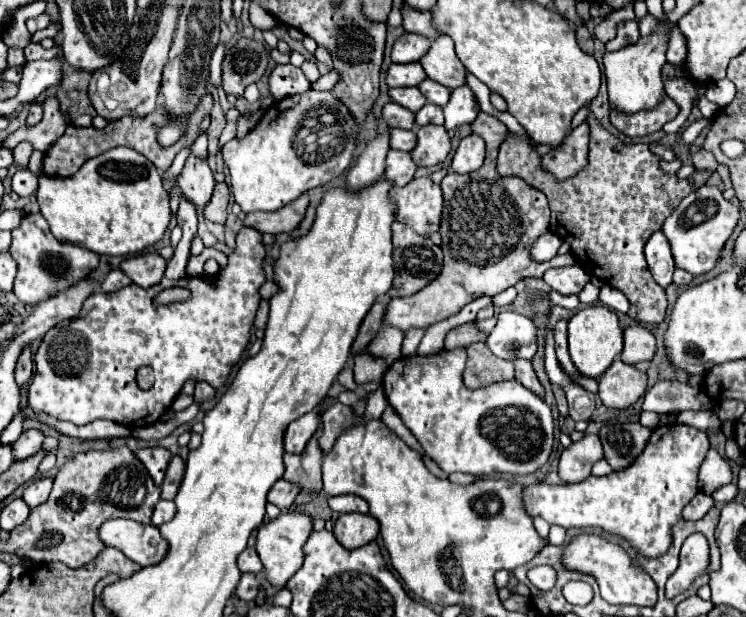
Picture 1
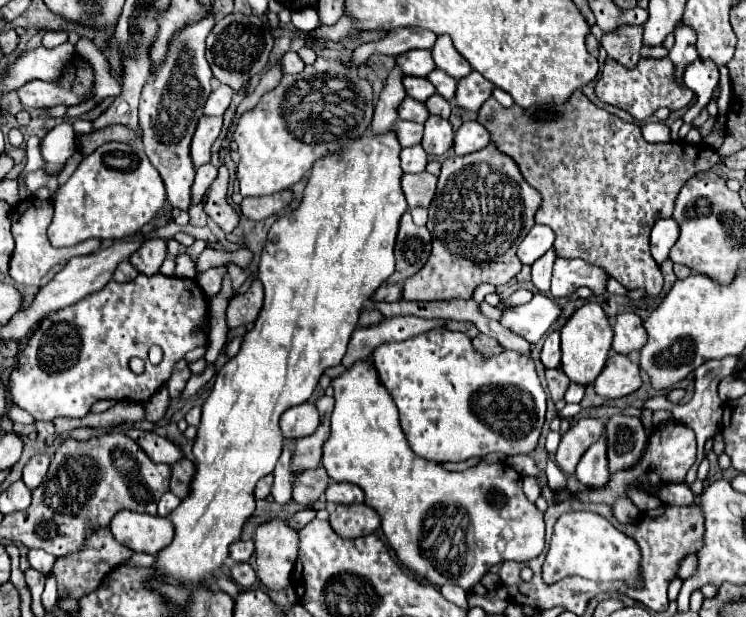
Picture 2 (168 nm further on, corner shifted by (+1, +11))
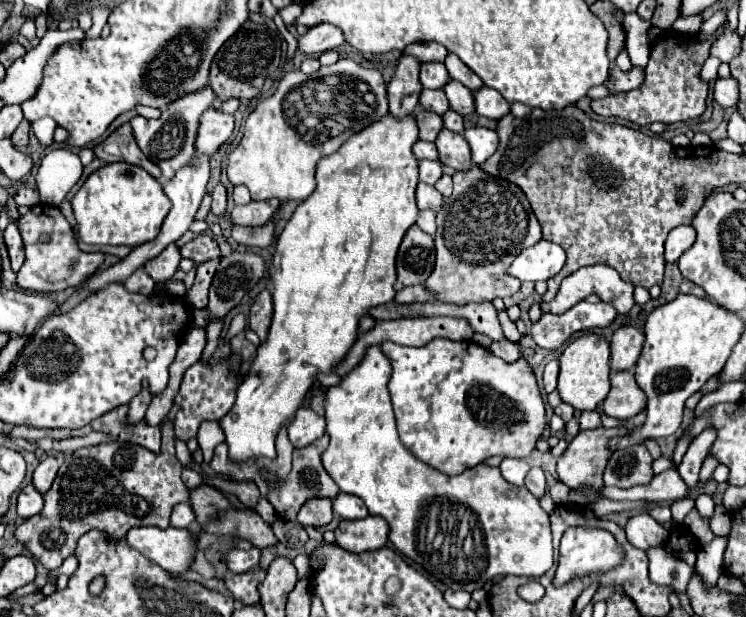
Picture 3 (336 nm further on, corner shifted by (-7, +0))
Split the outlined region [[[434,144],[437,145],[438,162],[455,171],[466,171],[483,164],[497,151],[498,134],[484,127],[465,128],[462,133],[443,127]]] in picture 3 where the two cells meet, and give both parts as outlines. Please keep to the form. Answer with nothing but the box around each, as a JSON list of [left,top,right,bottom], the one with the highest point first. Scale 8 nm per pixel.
[[463,127,498,165],[435,127,474,171]]

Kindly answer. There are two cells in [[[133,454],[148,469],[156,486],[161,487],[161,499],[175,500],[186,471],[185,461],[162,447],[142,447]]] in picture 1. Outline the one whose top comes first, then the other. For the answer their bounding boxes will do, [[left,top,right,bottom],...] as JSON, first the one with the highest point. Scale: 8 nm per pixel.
[[133,447,173,487],[161,455,186,500]]

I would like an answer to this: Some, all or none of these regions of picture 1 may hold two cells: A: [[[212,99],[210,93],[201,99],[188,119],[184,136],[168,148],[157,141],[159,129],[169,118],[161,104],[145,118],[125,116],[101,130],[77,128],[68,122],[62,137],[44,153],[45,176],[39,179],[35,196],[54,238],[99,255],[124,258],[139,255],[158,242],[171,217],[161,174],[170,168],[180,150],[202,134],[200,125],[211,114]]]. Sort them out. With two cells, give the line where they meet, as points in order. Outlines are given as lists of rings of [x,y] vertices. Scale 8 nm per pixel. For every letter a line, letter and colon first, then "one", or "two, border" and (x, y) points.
A: two, border (161, 173), (143, 155), (119, 145), (90, 157), (71, 175), (45, 176)

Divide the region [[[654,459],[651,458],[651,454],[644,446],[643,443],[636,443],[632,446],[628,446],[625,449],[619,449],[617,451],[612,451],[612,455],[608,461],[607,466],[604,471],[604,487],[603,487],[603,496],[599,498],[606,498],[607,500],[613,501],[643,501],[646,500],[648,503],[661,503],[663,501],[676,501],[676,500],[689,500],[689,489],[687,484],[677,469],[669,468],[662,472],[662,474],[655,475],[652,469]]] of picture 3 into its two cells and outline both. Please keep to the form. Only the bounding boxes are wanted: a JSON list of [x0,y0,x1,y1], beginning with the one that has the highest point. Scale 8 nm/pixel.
[[604,443,654,489],[599,468,689,503]]

